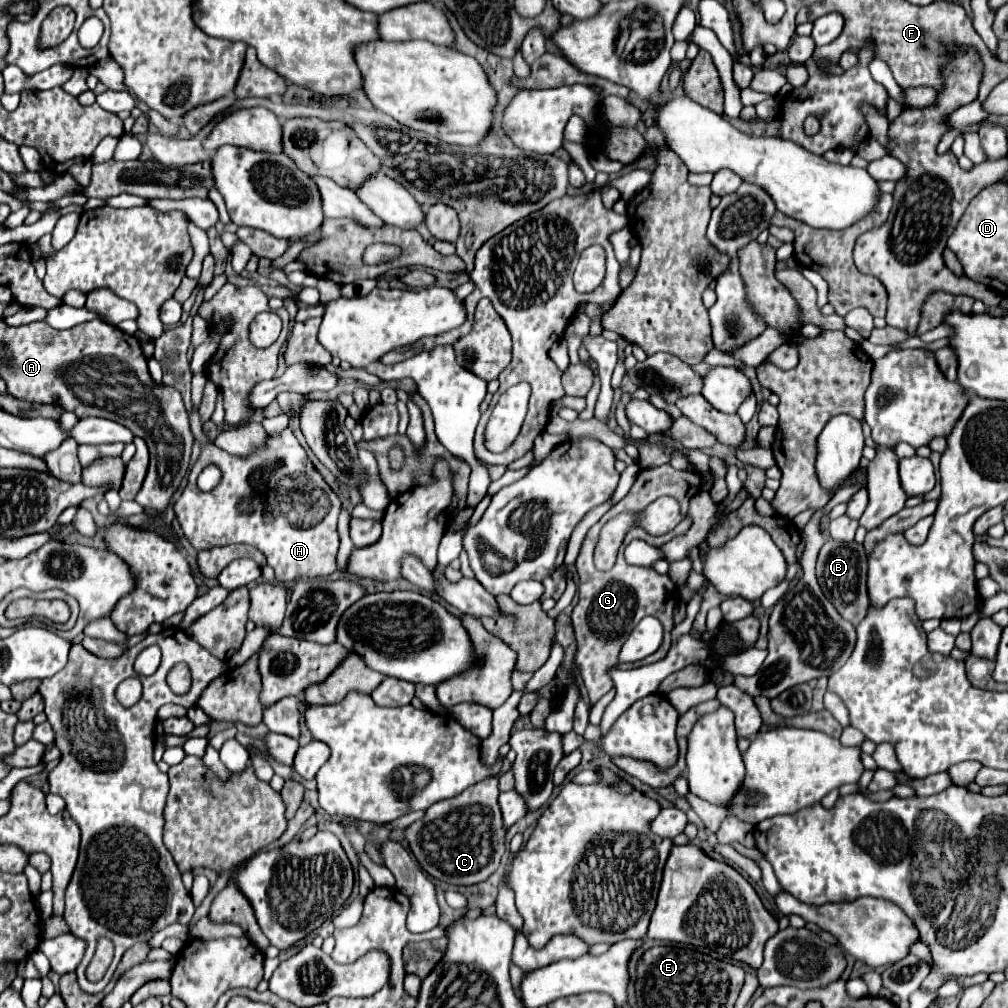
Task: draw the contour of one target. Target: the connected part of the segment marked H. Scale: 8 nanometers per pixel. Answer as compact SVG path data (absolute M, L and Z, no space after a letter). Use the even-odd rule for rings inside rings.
M204 374L192 378L194 410L189 413L189 420L194 440L200 444L200 456L190 470L188 486L174 504L184 536L198 552L228 544L250 544L268 558L278 582L330 576L336 570L336 554L340 546L336 530L342 504L340 498L324 482L306 456L306 450L288 428L282 432L282 438L270 438L268 450L256 452L248 458L232 456L218 448L214 440L202 432L198 414L204 384ZM208 464L216 464L222 470L222 480L212 492L200 492L196 478Z

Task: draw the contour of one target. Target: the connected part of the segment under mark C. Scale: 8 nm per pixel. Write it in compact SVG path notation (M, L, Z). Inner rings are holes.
M488 778L454 798L432 804L422 820L406 830L406 840L420 866L446 884L470 886L488 880L506 852L506 826L498 806L498 782Z

